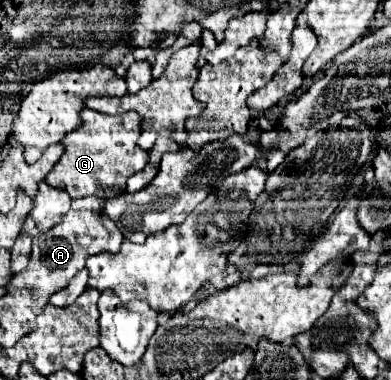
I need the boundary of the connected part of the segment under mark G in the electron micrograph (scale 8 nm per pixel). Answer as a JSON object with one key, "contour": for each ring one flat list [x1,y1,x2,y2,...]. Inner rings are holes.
{"contour":[[90,108,82,110,84,126,66,134,66,138,62,140,66,150,46,176,46,182,50,186,64,186,70,198,98,196,106,200,124,194,126,180,150,162,150,154,136,144,136,140,140,138,140,122,134,124,128,116,130,112,122,116,111,116]]}

